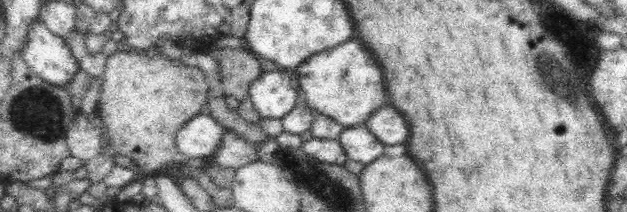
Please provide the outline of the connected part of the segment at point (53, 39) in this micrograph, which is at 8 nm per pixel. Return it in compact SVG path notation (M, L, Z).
M42 18L35 19L27 31L27 39L18 45L23 62L41 79L64 86L79 70L65 40L49 31Z

